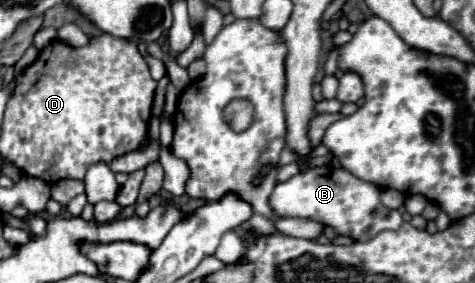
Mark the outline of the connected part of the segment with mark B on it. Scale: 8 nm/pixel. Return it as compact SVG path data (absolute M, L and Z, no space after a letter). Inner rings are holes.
M331 166L305 170L285 182L277 182L269 196L269 206L281 218L291 216L319 220L335 228L341 236L351 236L359 242L371 240L383 230L397 230L403 224L399 210L391 210L381 204L379 188L375 184L359 180L343 168Z

